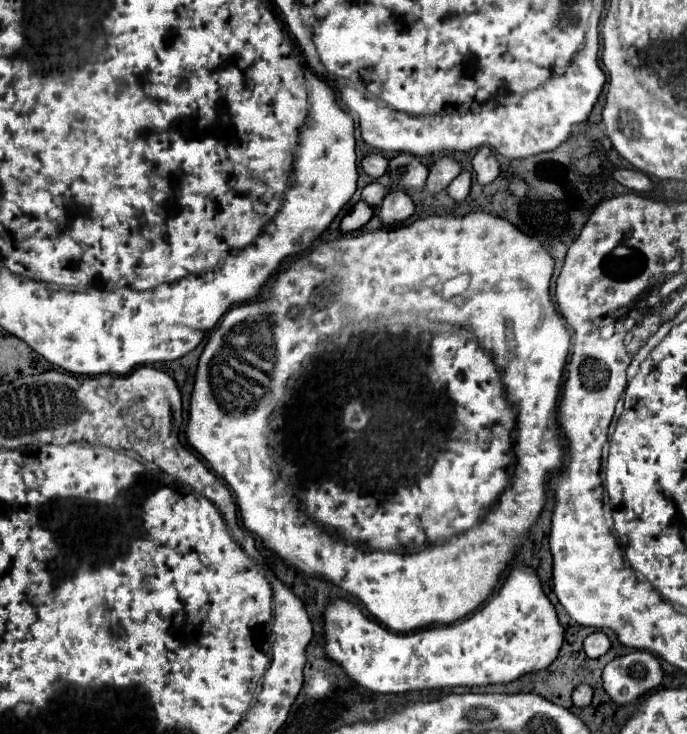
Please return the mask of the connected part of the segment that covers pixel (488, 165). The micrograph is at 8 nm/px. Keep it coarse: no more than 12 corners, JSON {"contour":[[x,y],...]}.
{"contour":[[488,146],[472,158],[480,184],[490,184],[500,174],[500,164]]}

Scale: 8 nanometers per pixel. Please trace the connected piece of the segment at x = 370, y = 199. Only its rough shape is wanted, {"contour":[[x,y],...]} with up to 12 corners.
{"contour":[[372,182],[364,188],[362,200],[378,206],[384,200],[386,186]]}

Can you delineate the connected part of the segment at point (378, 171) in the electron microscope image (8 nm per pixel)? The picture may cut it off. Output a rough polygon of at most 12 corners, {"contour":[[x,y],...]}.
{"contour":[[372,152],[362,160],[362,170],[380,178],[388,170],[388,158]]}

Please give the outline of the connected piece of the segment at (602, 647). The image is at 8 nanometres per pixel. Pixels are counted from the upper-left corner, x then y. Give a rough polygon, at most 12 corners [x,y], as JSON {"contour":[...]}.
{"contour":[[592,632],[584,640],[588,658],[600,658],[610,648],[604,632]]}

